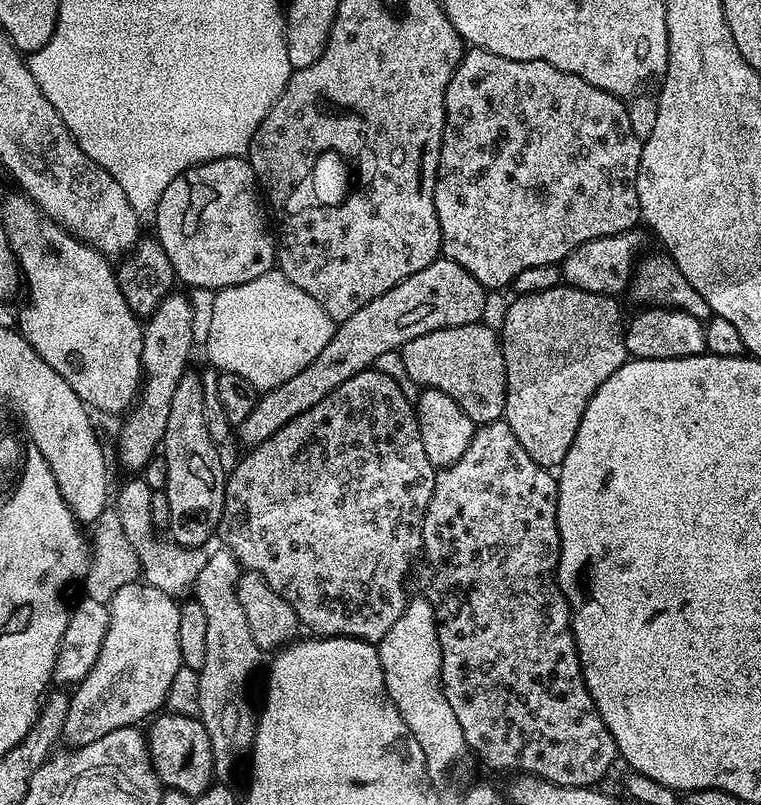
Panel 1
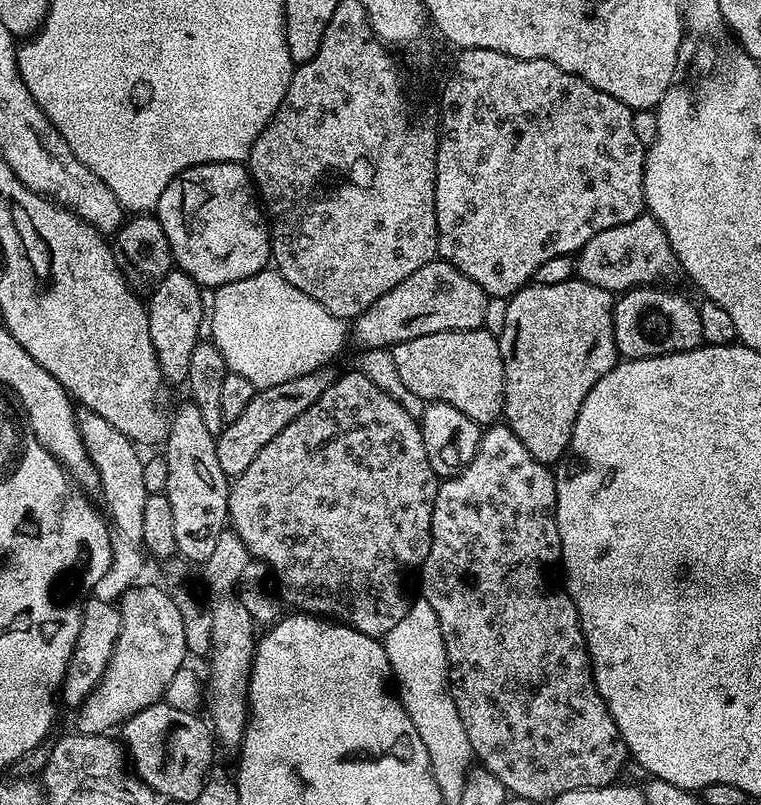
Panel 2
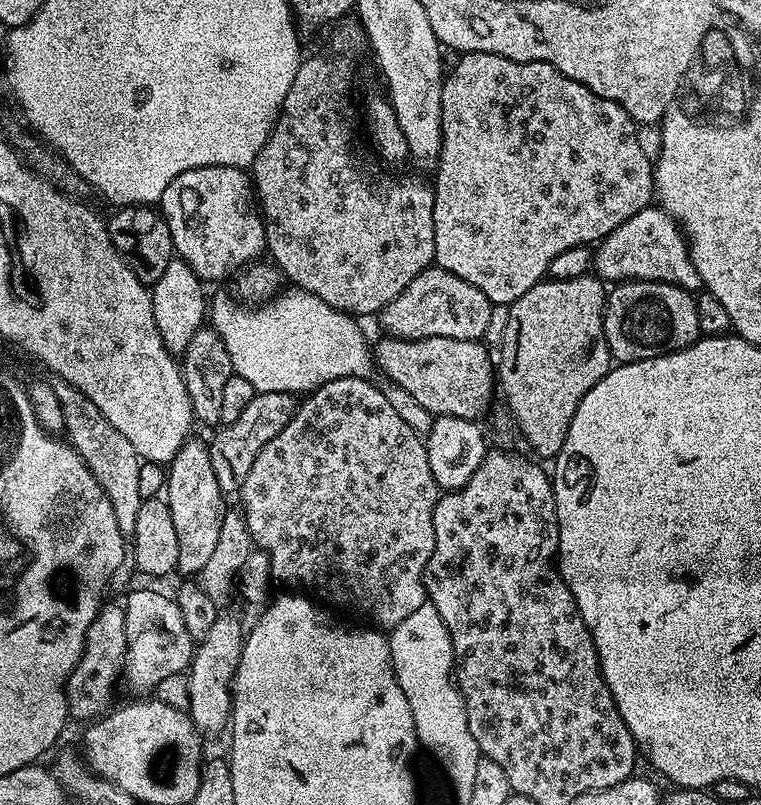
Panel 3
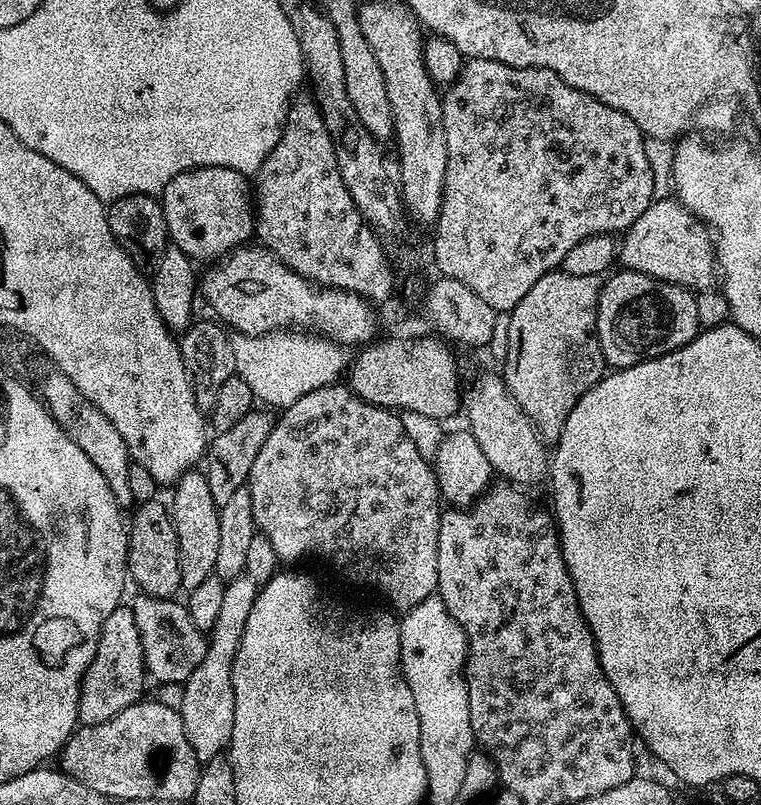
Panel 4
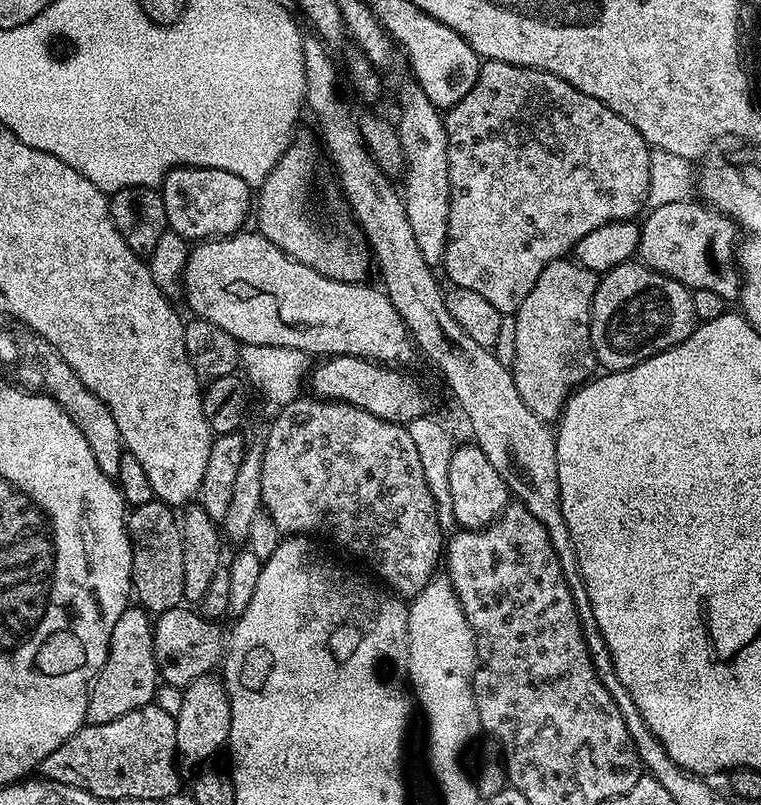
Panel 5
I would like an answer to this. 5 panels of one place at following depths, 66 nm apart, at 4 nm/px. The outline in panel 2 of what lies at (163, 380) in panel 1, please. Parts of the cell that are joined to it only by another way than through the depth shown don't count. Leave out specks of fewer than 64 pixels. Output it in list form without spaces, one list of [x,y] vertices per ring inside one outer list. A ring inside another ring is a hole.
[[[174,268],[149,295],[151,298],[148,298],[146,307],[150,322],[150,340],[154,345],[160,372],[169,385],[183,385],[187,381],[190,355],[194,346],[200,342],[200,326],[202,324],[203,327],[206,316],[206,304],[202,302],[201,293],[203,291],[196,280]]]

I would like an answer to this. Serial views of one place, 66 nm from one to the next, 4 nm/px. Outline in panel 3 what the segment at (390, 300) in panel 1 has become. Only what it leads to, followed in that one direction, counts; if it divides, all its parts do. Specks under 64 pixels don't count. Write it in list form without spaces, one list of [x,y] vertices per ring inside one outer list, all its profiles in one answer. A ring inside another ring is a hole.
[[[435,266],[422,270],[394,302],[390,302],[378,314],[380,324],[388,336],[397,336],[400,340],[417,340],[418,338],[462,338],[463,340],[483,341],[486,326],[490,326],[492,303],[478,290],[478,286],[470,286],[470,282],[462,282],[458,274],[450,274]],[[256,392],[247,403],[245,410],[234,422],[223,425],[221,431],[208,444],[210,466],[214,468],[214,478],[218,480],[221,492],[225,494],[239,493],[246,480],[250,466],[258,457],[259,451],[272,438],[281,433],[282,428],[290,422],[297,410],[298,400],[295,395],[285,393]]]

